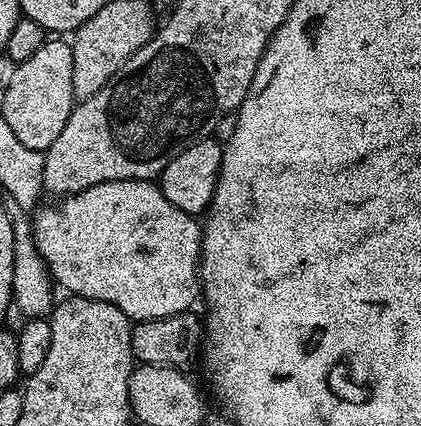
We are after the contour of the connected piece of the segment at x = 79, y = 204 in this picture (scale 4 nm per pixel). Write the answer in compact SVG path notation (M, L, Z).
M149 179L105 181L101 185L93 185L76 195L68 195L60 203L63 203L60 207L40 206L34 212L31 221L31 237L35 240L35 250L38 251L40 259L43 260L43 264L47 267L51 279L60 288L63 286L67 290L64 292L81 299L96 299L97 301L105 301L109 305L117 305L117 309L121 309L121 313L125 313L127 318L132 321L164 319L170 315L186 311L192 306L191 302L197 299L201 291L199 282L199 248L203 245L201 223L198 218L177 209L177 205L169 202L165 197L165 193L160 189L158 182Z

